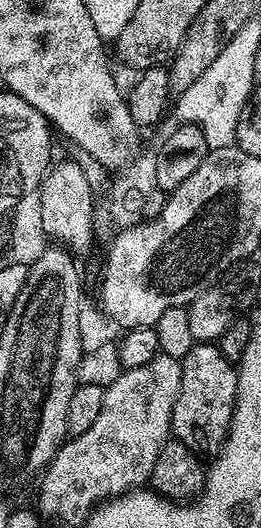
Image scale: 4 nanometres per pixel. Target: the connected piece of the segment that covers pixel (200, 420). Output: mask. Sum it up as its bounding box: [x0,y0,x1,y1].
[170,341,238,457]

